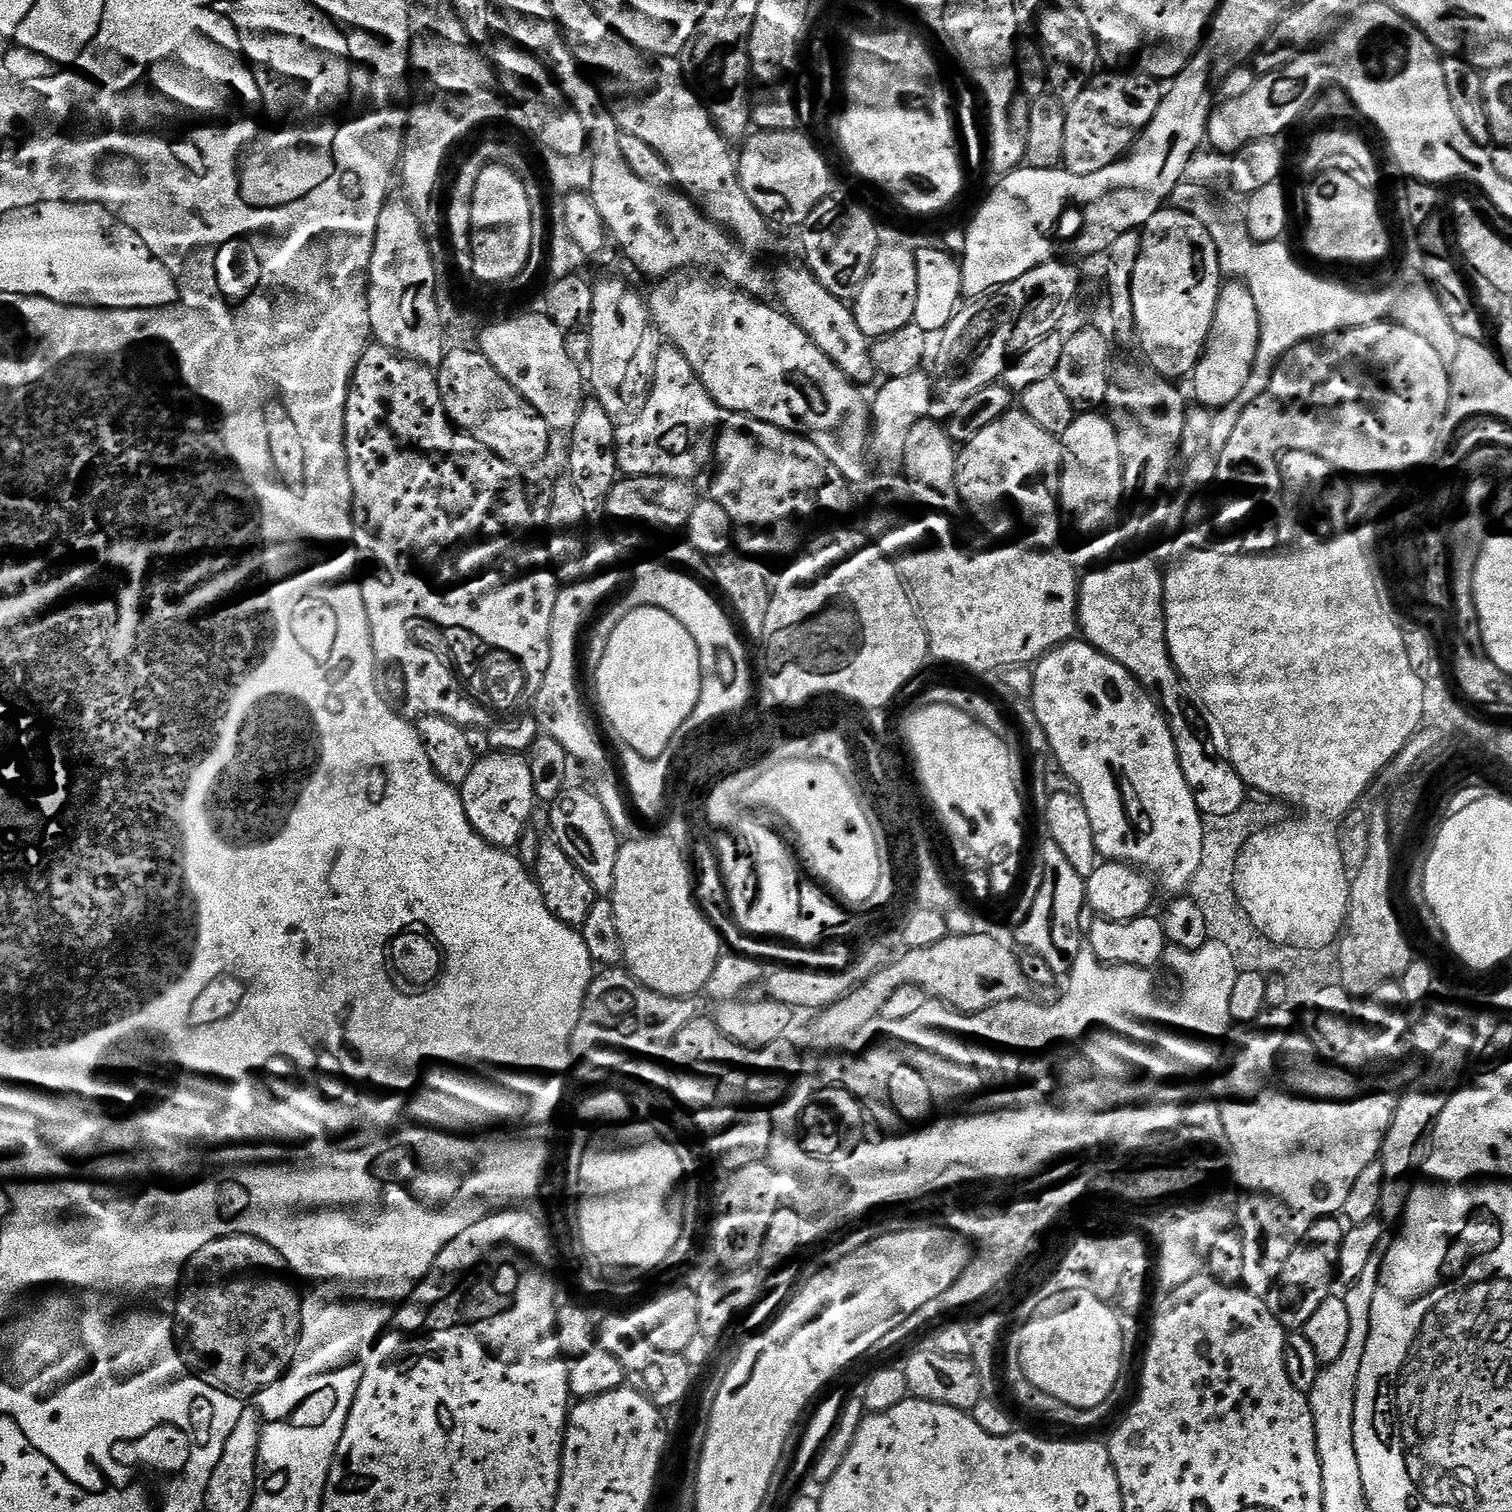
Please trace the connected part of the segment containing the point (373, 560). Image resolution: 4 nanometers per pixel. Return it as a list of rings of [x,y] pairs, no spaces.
[[[379,342],[369,343],[364,349],[362,358],[352,375],[352,384],[348,388],[348,401],[346,402],[346,418],[344,419],[344,445],[346,446],[346,458],[350,470],[350,486],[352,487],[352,542],[356,549],[359,575],[364,577],[358,580],[362,590],[362,602],[366,606],[366,618],[370,622],[370,638],[374,646],[374,662],[376,663],[376,692],[396,711],[404,720],[413,722],[421,720],[423,716],[441,716],[450,722],[459,724],[461,728],[489,729],[495,725],[503,724],[513,718],[519,717],[520,711],[527,709],[534,697],[538,694],[538,686],[542,686],[542,678],[546,678],[546,666],[550,666],[550,622],[554,619],[554,602],[558,598],[561,585],[558,583],[557,573],[548,558],[548,549],[545,541],[536,537],[537,517],[532,511],[528,495],[524,489],[524,478],[521,469],[517,465],[498,458],[478,438],[474,438],[469,432],[463,432],[453,424],[446,414],[446,406],[442,402],[440,393],[440,381],[437,373],[429,368],[427,364],[420,364],[409,356],[403,356],[395,352],[393,348]]]

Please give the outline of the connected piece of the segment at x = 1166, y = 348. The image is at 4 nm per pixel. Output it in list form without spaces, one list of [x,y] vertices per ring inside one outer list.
[[[1165,206],[1158,209],[1154,218],[1150,218],[1150,222],[1146,222],[1142,229],[1140,253],[1132,279],[1136,340],[1144,351],[1143,359],[1155,372],[1169,378],[1184,375],[1187,377],[1195,372],[1196,363],[1200,361],[1204,348],[1208,345],[1208,335],[1214,322],[1214,310],[1218,306],[1221,287],[1218,250],[1206,226],[1202,226],[1198,218],[1186,214],[1181,208]]]

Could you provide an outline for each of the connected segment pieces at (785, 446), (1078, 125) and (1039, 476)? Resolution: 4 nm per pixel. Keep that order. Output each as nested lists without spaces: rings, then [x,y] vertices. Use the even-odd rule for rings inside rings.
[[[743,414],[729,415],[719,429],[715,468],[710,499],[730,514],[735,547],[753,558],[795,553],[805,543],[804,535],[820,520],[834,472],[826,454],[807,436]]]
[[[1131,70],[1132,72],[1104,72],[1093,76],[1091,82],[1086,86],[1086,90],[1082,90],[1082,94],[1078,95],[1076,101],[1073,104],[1067,105],[1065,114],[1065,148],[1063,167],[1074,174],[1098,174],[1098,170],[1106,170],[1106,166],[1110,166],[1115,160],[1120,159],[1131,149],[1135,144],[1137,136],[1143,132],[1144,128],[1150,122],[1150,118],[1154,118],[1154,110],[1158,110],[1160,105],[1160,98],[1162,95],[1162,88],[1159,88],[1157,77],[1148,76],[1143,70]]]
[[[1013,410],[1006,413],[1002,418],[998,418],[994,422],[990,422],[990,426],[986,426],[986,430],[978,430],[978,434],[974,434],[974,438],[970,438],[967,444],[963,445],[963,447],[959,449],[956,461],[958,462],[958,490],[960,491],[960,497],[963,498],[967,511],[969,513],[972,511],[973,518],[976,519],[986,531],[993,532],[996,536],[1004,536],[1000,538],[1007,538],[1012,542],[1023,542],[1027,547],[1035,548],[1037,550],[1052,550],[1057,547],[1056,543],[1059,542],[1060,536],[1062,540],[1062,517],[1060,514],[1060,469],[1062,467],[1062,444],[1057,437],[1051,436],[1046,430],[1042,430],[1042,426],[1038,426],[1038,422],[1034,422],[1034,418],[1027,416],[1023,410]]]

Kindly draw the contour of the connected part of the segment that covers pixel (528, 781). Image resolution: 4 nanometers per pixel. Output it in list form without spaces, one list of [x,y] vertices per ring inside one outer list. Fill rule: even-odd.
[[[491,751],[477,759],[470,776],[458,791],[466,818],[473,830],[495,848],[515,849],[525,827],[532,820],[532,811],[538,807],[530,766],[523,755],[514,752]]]

